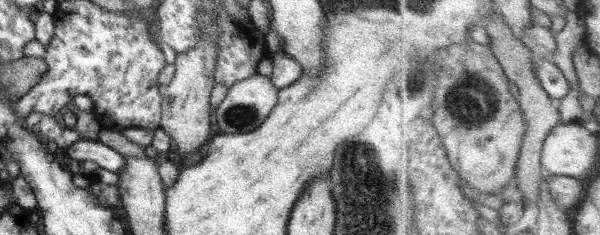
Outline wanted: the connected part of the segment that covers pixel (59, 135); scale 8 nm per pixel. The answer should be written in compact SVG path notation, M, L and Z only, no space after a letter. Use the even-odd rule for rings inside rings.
M30 112L30 116L24 120L24 125L34 136L42 138L42 142L56 142L57 148L66 149L70 144L82 139L76 130L65 128L59 117L48 116L44 112Z

